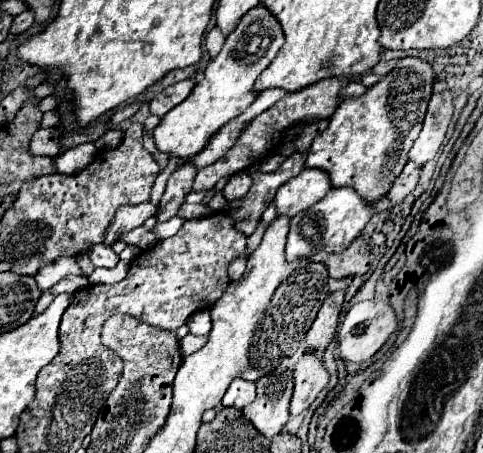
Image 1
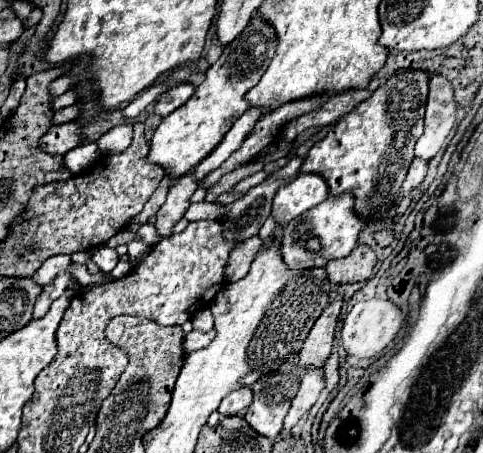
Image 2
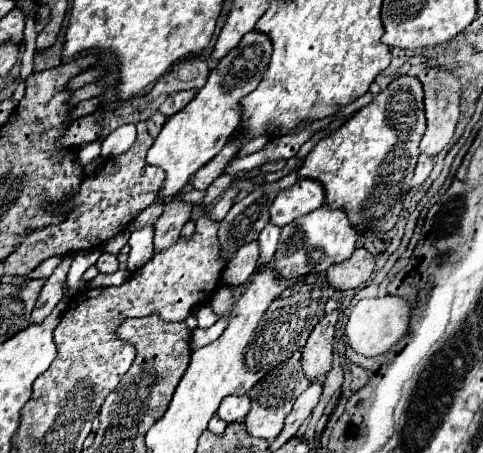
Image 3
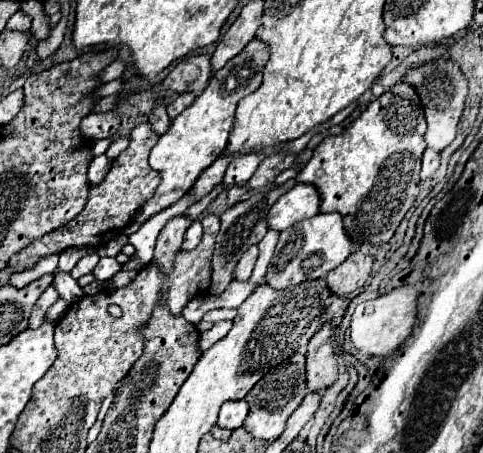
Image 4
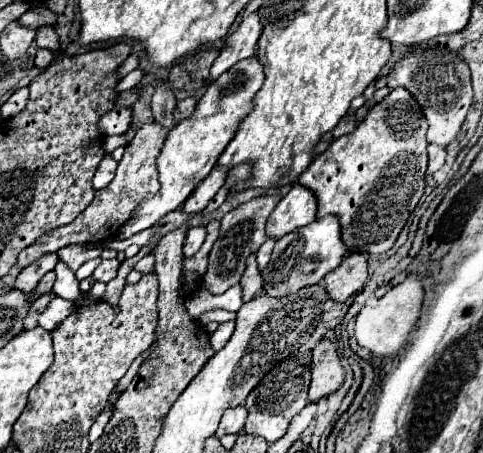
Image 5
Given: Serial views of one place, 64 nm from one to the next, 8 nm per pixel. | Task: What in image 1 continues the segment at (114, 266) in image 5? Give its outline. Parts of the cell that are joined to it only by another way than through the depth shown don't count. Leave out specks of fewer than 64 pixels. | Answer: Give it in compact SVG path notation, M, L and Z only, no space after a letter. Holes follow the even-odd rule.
M96 244L90 248L88 252L90 260L94 262L94 266L102 266L102 268L114 268L118 264L118 254L112 250L112 246L108 244Z

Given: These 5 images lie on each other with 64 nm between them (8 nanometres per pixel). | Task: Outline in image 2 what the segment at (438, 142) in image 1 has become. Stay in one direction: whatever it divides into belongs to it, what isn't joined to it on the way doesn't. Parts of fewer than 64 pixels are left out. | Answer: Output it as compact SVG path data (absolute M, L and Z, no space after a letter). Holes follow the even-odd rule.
M436 72L428 74L428 102L426 102L426 126L424 134L416 142L416 156L432 160L446 142L456 122L456 102L452 84Z

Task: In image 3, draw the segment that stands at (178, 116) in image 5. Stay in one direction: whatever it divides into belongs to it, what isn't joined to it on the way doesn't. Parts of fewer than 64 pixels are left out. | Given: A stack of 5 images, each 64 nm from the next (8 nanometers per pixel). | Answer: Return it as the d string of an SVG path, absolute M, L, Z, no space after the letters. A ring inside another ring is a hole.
M186 90L186 92L176 92L176 94L172 94L166 102L162 102L162 106L158 108L164 116L174 116L176 112L180 112L192 98L196 96L196 90Z

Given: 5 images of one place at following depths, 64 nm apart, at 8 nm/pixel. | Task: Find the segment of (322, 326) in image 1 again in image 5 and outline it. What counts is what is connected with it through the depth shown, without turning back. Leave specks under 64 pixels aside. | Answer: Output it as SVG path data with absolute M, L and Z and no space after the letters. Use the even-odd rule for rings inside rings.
M322 340L314 348L312 358L312 384L310 384L310 402L320 402L328 398L344 384L344 368L336 354L336 348L330 340Z

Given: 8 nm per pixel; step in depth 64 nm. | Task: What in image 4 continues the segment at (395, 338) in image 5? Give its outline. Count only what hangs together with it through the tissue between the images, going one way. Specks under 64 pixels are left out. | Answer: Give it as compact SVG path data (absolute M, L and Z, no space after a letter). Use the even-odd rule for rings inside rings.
M400 286L384 296L366 300L360 306L356 306L350 324L350 336L354 346L368 356L388 356L394 350L398 350L400 344L410 336L412 326L416 322L416 302L418 302L416 288Z

